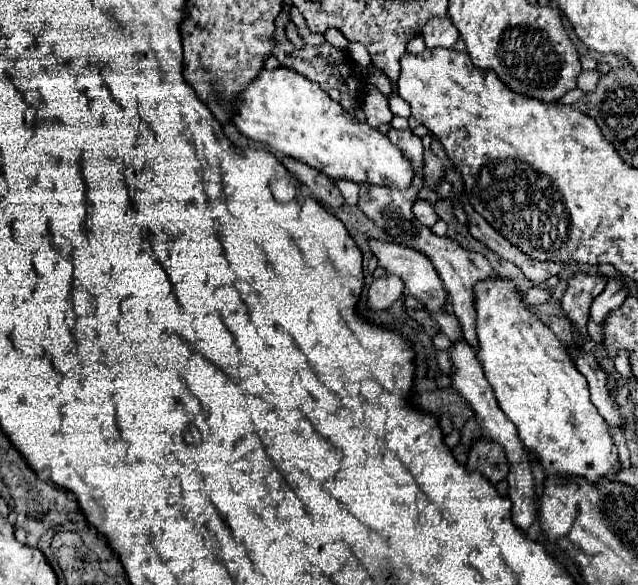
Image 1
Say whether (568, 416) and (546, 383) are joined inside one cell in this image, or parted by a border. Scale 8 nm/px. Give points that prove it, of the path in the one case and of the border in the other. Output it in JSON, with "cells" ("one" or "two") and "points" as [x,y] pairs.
{"cells":"one","points":[[552,386]]}

